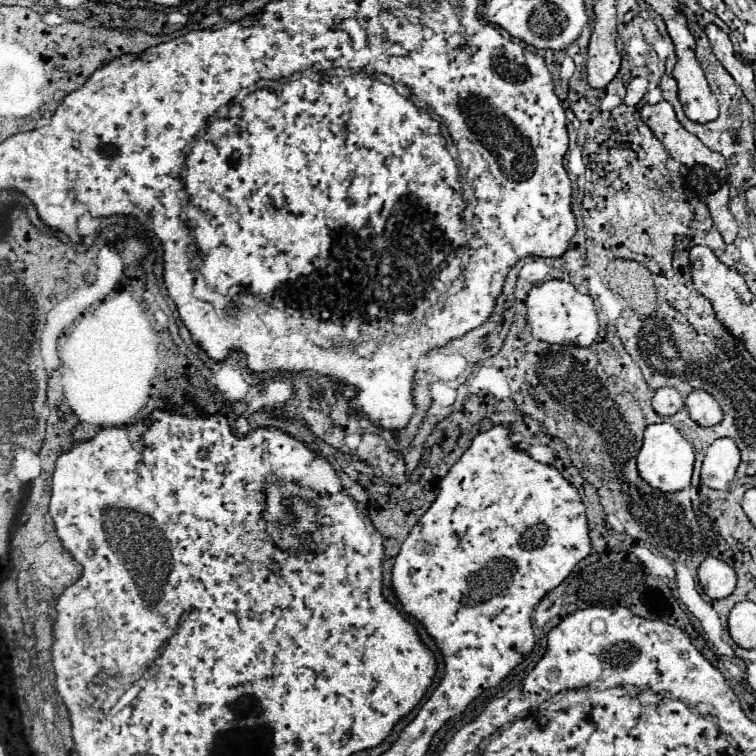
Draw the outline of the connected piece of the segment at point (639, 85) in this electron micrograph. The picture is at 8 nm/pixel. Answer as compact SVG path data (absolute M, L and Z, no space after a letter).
M634 78L634 80L628 84L628 92L626 92L626 96L624 96L626 106L636 106L636 104L644 98L646 90L648 90L648 80L646 80L646 78Z

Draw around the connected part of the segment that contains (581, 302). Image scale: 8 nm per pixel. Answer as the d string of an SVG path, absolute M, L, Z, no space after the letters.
M548 280L536 284L526 298L526 308L528 308L526 314L528 326L536 340L548 344L590 346L598 336L598 314L594 300L588 294L578 292L576 286L566 280Z

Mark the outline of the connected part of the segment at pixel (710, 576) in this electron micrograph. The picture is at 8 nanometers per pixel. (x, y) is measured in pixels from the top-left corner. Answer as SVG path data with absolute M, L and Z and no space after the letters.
M706 558L698 568L698 582L710 598L726 598L736 588L736 572L718 558Z

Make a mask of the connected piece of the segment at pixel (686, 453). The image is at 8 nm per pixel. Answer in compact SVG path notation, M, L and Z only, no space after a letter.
M650 424L644 430L644 442L638 452L638 472L652 486L662 492L678 492L690 486L690 476L694 468L694 448L692 444L670 424Z

